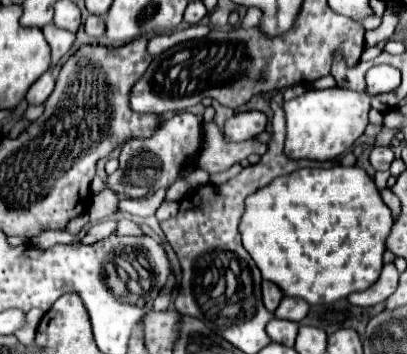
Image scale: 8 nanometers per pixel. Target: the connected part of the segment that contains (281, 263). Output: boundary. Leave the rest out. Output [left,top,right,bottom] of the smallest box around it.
[240,166,390,304]

